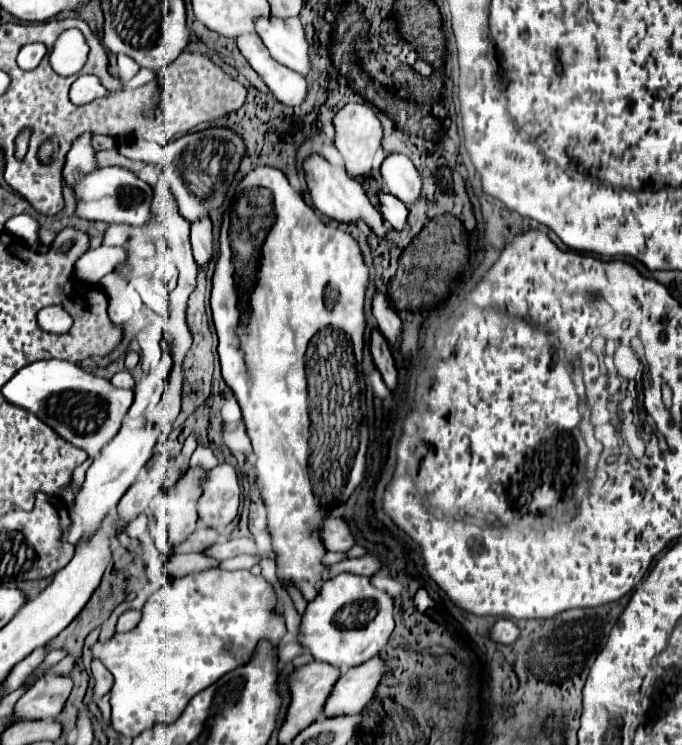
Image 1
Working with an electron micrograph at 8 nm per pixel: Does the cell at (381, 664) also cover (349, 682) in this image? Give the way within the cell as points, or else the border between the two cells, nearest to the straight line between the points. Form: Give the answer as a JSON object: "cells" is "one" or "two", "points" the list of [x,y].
{"cells":"one","points":[[364,675]]}

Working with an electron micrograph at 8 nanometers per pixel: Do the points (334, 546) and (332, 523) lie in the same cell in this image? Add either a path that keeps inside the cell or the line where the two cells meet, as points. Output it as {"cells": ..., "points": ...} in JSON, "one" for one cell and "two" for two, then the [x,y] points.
{"cells":"one","points":[[336,535]]}

